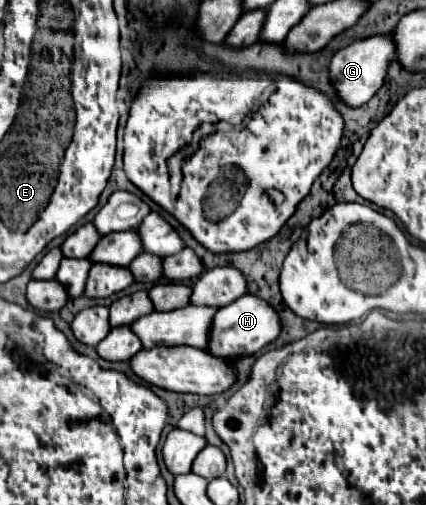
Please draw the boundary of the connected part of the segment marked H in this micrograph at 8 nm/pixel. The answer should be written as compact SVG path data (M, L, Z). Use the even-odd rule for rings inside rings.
M244 294L242 298L234 300L230 306L216 310L214 326L210 326L210 346L206 346L206 350L208 354L214 354L218 358L236 360L260 352L266 344L276 340L278 334L280 334L280 318L276 310L264 300Z

